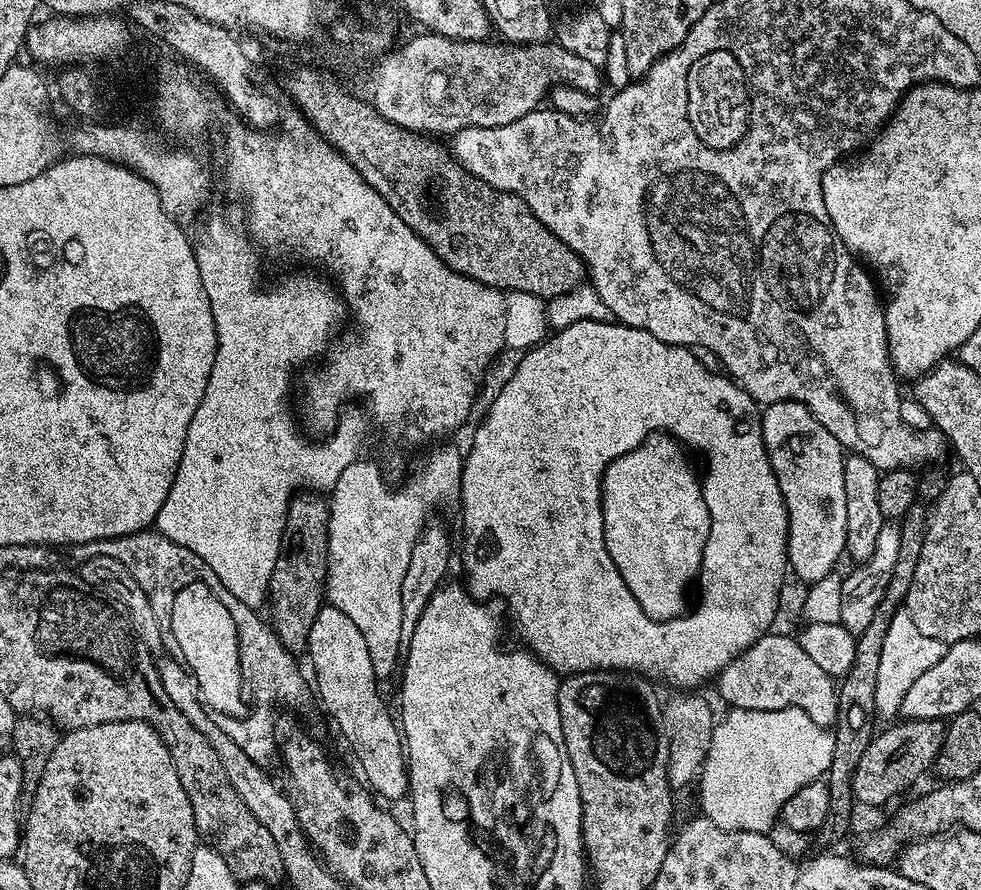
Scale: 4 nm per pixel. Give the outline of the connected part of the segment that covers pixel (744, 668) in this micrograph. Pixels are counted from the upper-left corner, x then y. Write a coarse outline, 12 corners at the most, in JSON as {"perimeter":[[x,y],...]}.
{"perimeter":[[765,634],[715,677],[729,709],[836,722],[837,685],[799,639]]}

